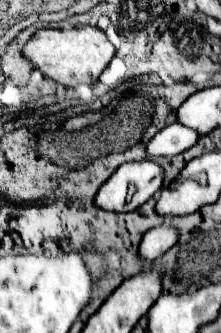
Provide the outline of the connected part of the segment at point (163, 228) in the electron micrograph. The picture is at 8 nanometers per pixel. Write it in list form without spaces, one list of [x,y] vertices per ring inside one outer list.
[[[167,222],[151,228],[151,232],[147,232],[141,240],[139,252],[147,262],[153,262],[155,258],[163,256],[175,242],[179,240],[179,230]]]

